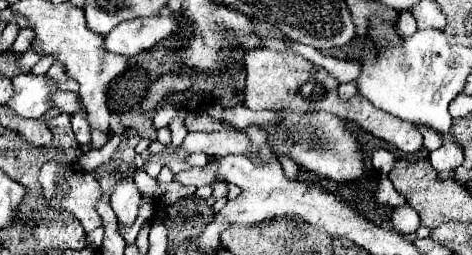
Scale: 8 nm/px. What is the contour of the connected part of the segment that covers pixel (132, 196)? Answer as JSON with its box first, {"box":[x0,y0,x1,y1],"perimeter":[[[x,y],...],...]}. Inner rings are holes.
{"box":[110,179,140,227],"perimeter":[[[130,179],[118,181],[110,195],[110,205],[118,217],[118,225],[130,227],[138,217],[138,205],[140,205],[140,191],[136,183]]]}

